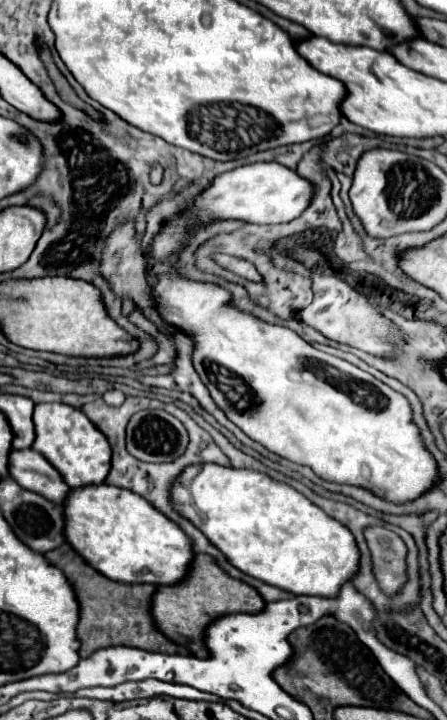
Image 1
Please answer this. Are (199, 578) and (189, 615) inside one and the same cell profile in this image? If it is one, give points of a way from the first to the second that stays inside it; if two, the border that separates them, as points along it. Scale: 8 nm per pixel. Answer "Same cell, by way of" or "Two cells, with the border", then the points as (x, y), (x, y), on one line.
Same cell, by way of (190, 596)

